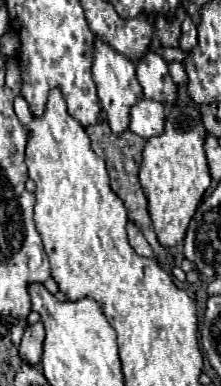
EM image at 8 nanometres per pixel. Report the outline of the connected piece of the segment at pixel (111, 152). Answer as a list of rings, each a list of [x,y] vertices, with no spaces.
[[[102,112],[102,114],[100,114],[100,120],[98,120],[96,124],[90,124],[90,126],[86,128],[86,132],[88,132],[90,140],[92,140],[92,148],[94,148],[96,156],[100,156],[100,158],[106,162],[106,170],[108,170],[108,176],[110,176],[110,188],[122,198],[124,208],[126,208],[126,212],[128,212],[128,220],[134,222],[134,224],[142,230],[144,238],[150,242],[156,258],[158,258],[158,260],[164,260],[164,258],[166,258],[166,250],[164,250],[164,246],[160,246],[158,240],[156,240],[156,234],[154,234],[154,230],[152,230],[150,216],[148,216],[148,202],[146,202],[144,190],[142,190],[142,186],[140,186],[140,182],[138,182],[138,166],[140,166],[140,160],[142,160],[142,150],[144,150],[146,140],[140,138],[140,136],[136,136],[130,128],[126,128],[122,134],[114,134],[114,132],[110,130],[110,126],[108,126],[108,116],[106,116],[106,112]]]

